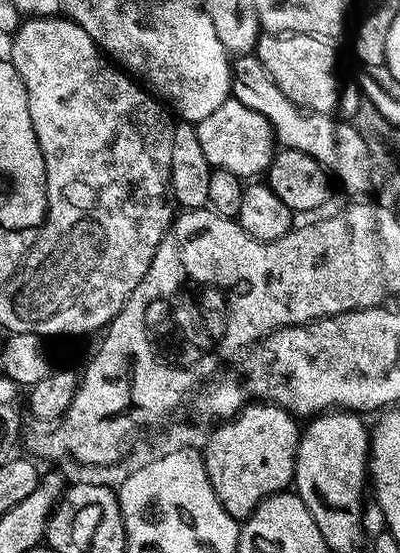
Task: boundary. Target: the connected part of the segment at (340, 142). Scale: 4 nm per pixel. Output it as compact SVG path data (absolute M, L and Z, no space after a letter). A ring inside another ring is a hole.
M243 54L233 59L230 93L233 98L240 100L240 104L244 104L244 108L252 108L268 120L277 141L285 149L308 152L327 172L333 177L335 174L342 181L344 189L358 194L354 196L365 195L362 194L365 190L374 190L381 184L382 174L374 163L374 154L365 136L356 127L350 126L354 124L335 120L328 114L312 114L288 100L288 96L276 88L276 80L268 76L268 68L264 68L254 54Z

